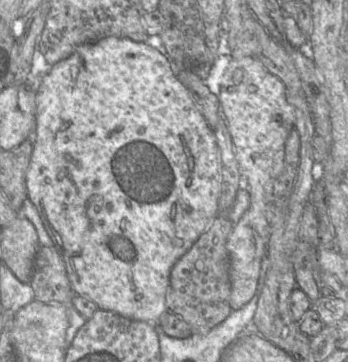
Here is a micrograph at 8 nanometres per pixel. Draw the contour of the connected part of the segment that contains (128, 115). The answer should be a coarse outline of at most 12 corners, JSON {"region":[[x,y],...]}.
{"region":[[156,39],[51,65],[25,176],[74,293],[157,327],[216,217]]}

